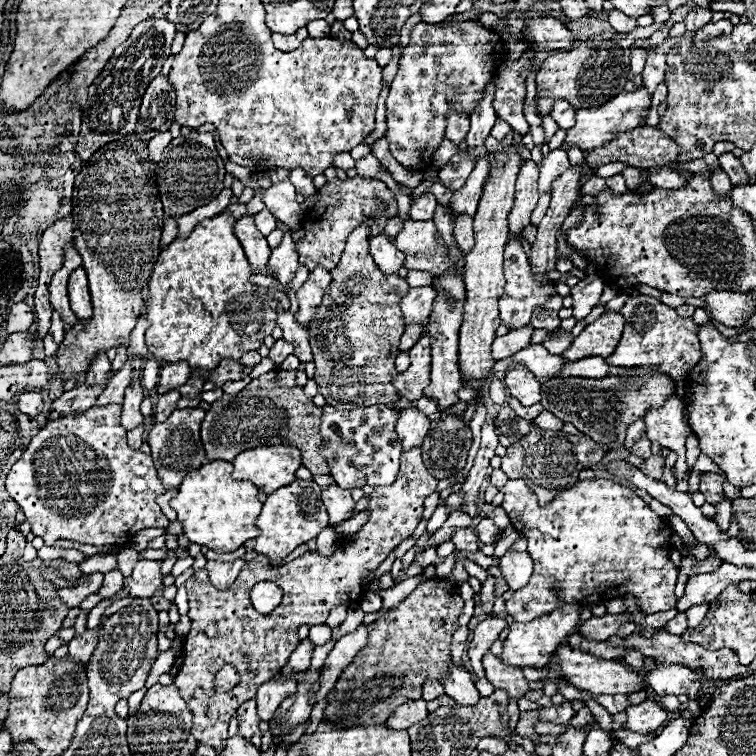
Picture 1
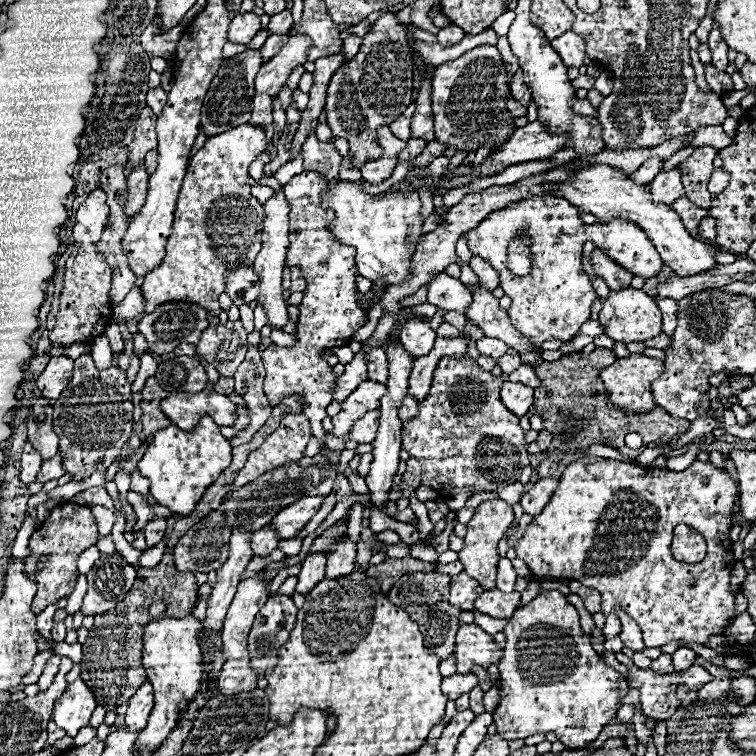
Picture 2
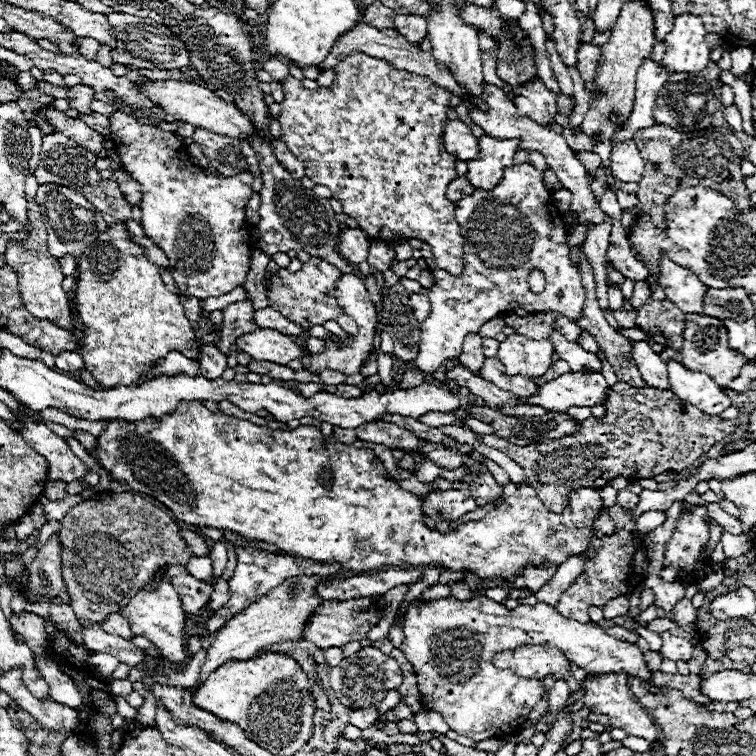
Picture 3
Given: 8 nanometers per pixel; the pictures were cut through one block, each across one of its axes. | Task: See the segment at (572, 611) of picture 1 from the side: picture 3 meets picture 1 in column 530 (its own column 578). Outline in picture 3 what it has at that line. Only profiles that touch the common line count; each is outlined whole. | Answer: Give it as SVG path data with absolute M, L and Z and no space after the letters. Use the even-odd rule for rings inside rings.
M448 596L422 604L414 600L404 614L402 632L402 652L418 674L416 680L422 706L426 710L440 712L450 730L478 742L512 734L512 730L520 728L528 720L530 710L544 694L542 681L520 678L512 671L496 668L492 664L494 654L502 650L528 644L556 646L566 654L566 658L584 668L588 674L626 672L628 676L636 676L650 686L650 670L644 664L644 654L638 647L608 636L606 630L594 622L582 624L578 620L564 618L548 604L522 604L516 610L508 610L504 604L486 596L472 600Z

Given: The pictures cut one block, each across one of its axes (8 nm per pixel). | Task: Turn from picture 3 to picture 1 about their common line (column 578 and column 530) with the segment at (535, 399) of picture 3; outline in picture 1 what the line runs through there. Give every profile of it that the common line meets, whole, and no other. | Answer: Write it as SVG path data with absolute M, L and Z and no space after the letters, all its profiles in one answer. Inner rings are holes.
M522 364L508 368L506 388L514 398L520 400L522 406L532 406L540 402L540 382L536 382L534 374L526 370Z

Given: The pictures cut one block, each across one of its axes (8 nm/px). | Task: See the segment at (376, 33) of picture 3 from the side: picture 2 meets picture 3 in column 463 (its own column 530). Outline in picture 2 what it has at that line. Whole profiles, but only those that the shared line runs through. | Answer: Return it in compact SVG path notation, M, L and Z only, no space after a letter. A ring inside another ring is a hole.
M520 68L516 70L516 74L514 74L512 82L510 82L510 88L512 88L512 98L516 98L522 106L528 106L528 104L530 104L530 100L532 100L532 92L530 92L530 88L526 86Z

